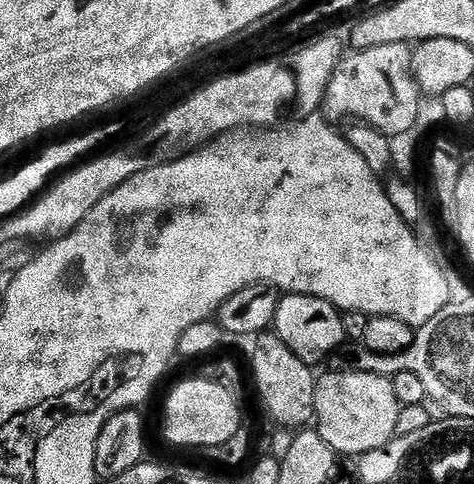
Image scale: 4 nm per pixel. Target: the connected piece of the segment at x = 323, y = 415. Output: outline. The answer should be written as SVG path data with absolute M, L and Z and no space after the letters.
M325 373L325 377L321 376L316 382L314 425L336 454L349 453L352 459L356 459L396 436L402 406L398 403L398 395L394 395L389 378L369 373Z

